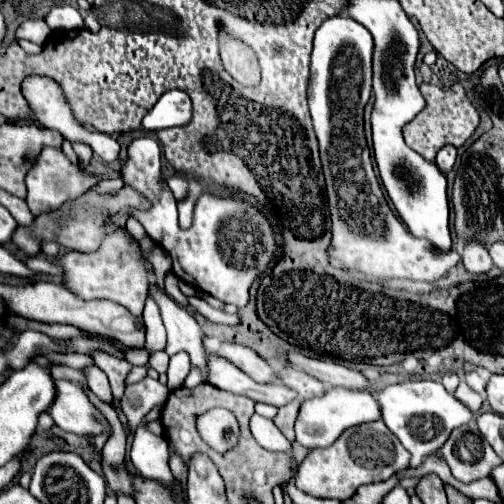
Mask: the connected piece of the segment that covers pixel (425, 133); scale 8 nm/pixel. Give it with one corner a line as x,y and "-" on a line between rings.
456,82
451,88
439,88
430,83
422,83
419,89
427,100
425,112
417,114
409,124
405,124
403,136
405,136
407,146
411,146
415,152
419,152
425,160
433,162
435,154
443,146
461,148
473,136
473,132
479,126
479,112
469,102
469,98
465,96
465,91
459,82

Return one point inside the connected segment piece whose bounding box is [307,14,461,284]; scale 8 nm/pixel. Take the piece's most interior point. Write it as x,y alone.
367,236

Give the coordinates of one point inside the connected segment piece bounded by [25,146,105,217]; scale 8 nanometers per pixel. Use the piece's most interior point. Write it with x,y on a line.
52,169

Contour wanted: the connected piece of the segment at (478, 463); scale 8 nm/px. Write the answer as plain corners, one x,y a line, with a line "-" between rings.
471,426
455,428
449,440
441,448
451,474
459,482
473,482
487,478
493,466
501,464
501,458
493,452
491,444

